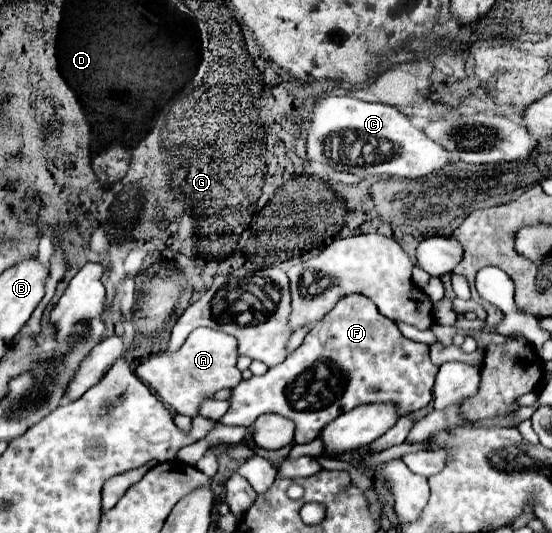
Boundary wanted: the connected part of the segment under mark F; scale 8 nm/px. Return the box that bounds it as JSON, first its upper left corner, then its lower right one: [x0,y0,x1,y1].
[220,294,438,444]

